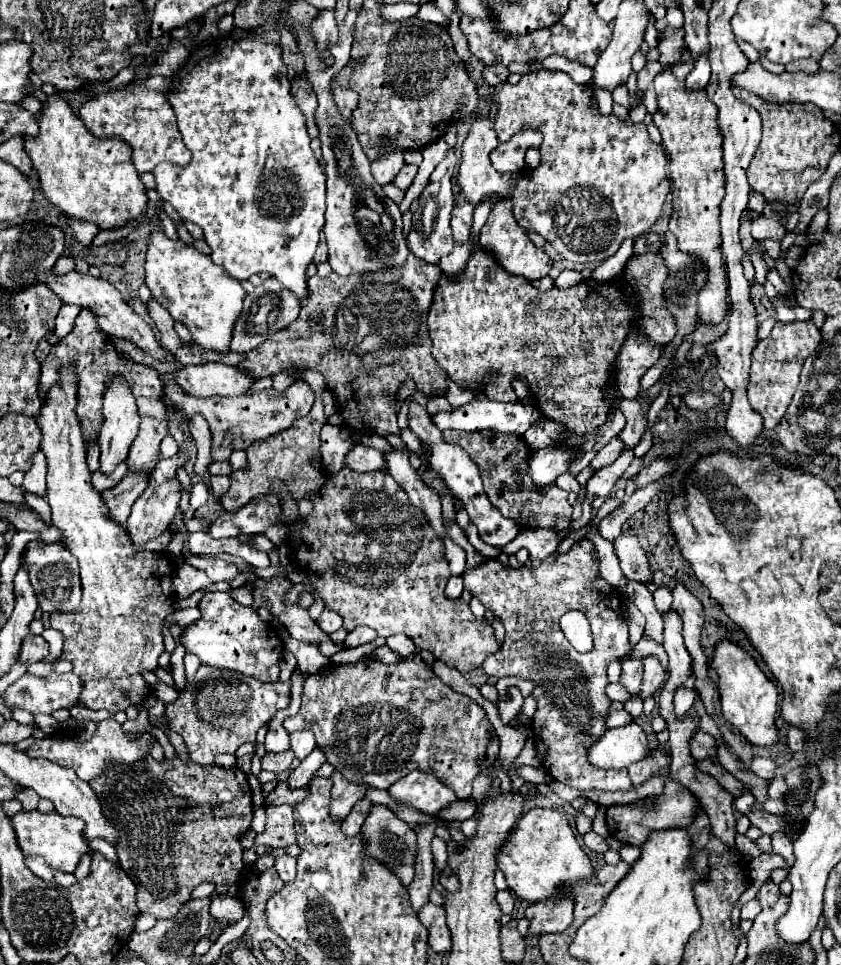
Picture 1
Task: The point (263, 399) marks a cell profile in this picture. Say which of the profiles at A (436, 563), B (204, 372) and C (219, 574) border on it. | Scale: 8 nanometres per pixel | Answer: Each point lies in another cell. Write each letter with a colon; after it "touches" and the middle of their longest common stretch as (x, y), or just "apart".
A: touches (284, 430)
B: touches (200, 396)
C: apart

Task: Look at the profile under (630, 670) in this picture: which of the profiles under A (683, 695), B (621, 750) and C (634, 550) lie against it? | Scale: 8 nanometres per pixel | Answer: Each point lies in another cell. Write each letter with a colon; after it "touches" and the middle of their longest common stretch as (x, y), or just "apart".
A: apart
B: apart
C: apart

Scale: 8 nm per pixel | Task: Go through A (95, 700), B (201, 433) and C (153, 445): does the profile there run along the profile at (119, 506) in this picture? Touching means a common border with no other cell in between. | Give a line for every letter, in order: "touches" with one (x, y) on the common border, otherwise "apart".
A: touches (109, 511)
B: apart
C: touches (139, 470)

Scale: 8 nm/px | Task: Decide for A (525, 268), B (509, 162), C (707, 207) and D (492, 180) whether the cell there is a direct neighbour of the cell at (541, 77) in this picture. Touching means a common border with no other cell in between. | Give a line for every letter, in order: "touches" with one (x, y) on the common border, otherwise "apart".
A: touches (514, 216)
B: touches (524, 130)
C: touches (668, 167)
D: touches (496, 133)

